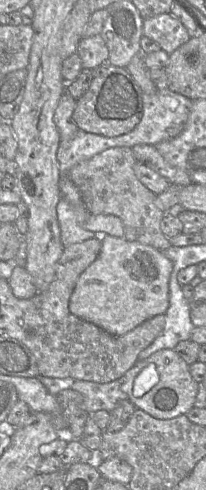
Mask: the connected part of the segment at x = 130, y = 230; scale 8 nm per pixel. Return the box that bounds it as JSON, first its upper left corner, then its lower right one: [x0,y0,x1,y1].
[68,147,171,250]

